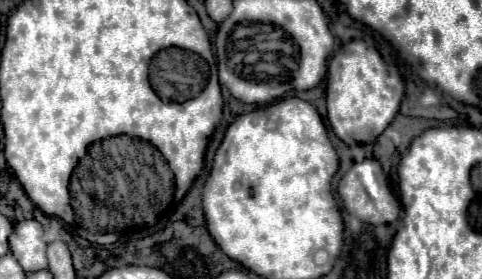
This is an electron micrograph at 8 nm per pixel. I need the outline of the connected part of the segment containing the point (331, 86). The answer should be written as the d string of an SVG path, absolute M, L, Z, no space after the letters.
M358 43L358 45L344 45L328 65L328 87L326 87L326 103L328 103L328 121L332 131L346 143L374 143L376 137L390 125L394 115L400 107L400 93L392 93L388 87L388 71L386 63L376 51L374 45Z

